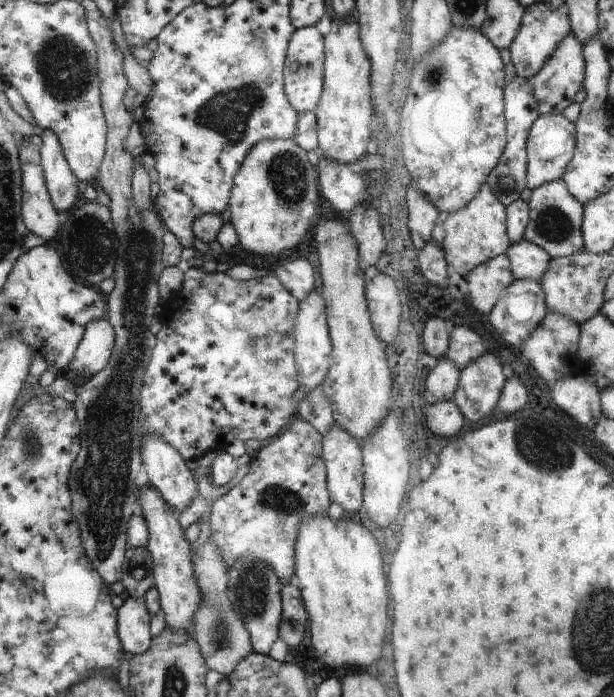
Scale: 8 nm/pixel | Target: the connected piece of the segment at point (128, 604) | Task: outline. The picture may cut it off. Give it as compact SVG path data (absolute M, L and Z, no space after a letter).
M129 596L117 610L117 635L122 650L139 655L150 648L149 622L151 614L146 608L145 600Z

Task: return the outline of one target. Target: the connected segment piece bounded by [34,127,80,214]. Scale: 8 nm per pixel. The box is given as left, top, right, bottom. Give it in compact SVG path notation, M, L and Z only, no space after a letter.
M44 127L42 135L36 137L36 150L41 156L41 165L46 188L54 208L67 213L78 200L78 179L71 173L58 137Z

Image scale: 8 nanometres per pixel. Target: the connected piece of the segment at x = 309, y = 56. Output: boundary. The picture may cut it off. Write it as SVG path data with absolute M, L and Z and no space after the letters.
M316 27L295 29L288 43L286 62L283 68L283 87L287 99L300 113L314 113L323 94L324 41Z

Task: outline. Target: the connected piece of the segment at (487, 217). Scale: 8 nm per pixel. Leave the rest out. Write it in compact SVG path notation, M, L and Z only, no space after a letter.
M484 183L475 197L464 208L449 213L443 224L443 251L447 264L465 278L478 265L498 255L504 255L511 244L507 235L506 219L505 206L494 196L488 183Z

